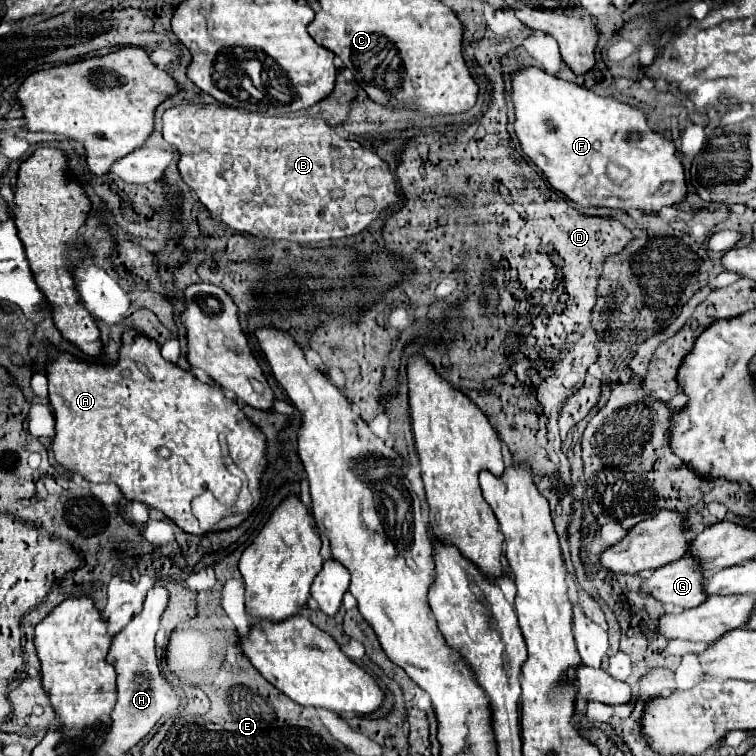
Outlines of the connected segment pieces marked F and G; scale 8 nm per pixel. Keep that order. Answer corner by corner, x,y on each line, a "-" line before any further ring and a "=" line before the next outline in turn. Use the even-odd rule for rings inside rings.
523,68
513,74
511,98
515,102
515,130
523,152
535,162
557,192
579,206
659,214
665,206
677,206
685,200
685,168
677,156
677,148
665,134
655,132
647,124
647,116
639,108
615,98
597,96
583,86
555,78
539,68
=
685,556
653,570
653,574
643,580
641,590
661,600
669,612
681,612
699,606
701,600
707,598
703,578
699,560

